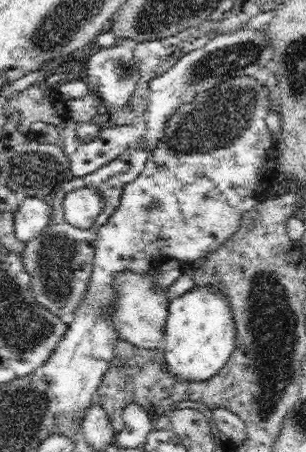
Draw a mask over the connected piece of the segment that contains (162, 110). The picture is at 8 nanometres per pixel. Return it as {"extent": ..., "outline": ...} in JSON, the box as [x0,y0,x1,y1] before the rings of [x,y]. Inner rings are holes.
{"extent":[29,24,273,176],"outline":[[[245,24],[237,30],[215,35],[201,49],[195,49],[181,59],[177,59],[177,63],[169,71],[152,79],[147,109],[141,119],[135,123],[100,129],[87,143],[81,141],[76,134],[77,122],[66,118],[56,126],[52,123],[35,122],[30,127],[29,136],[45,143],[61,144],[63,152],[69,158],[69,171],[74,176],[84,176],[97,171],[99,167],[103,167],[105,163],[109,163],[129,147],[140,147],[150,153],[163,139],[167,117],[177,113],[181,104],[189,103],[195,95],[209,91],[211,87],[225,79],[237,75],[253,75],[259,69],[271,65],[273,50],[266,38],[267,29],[255,32],[243,28],[244,26]]]}

